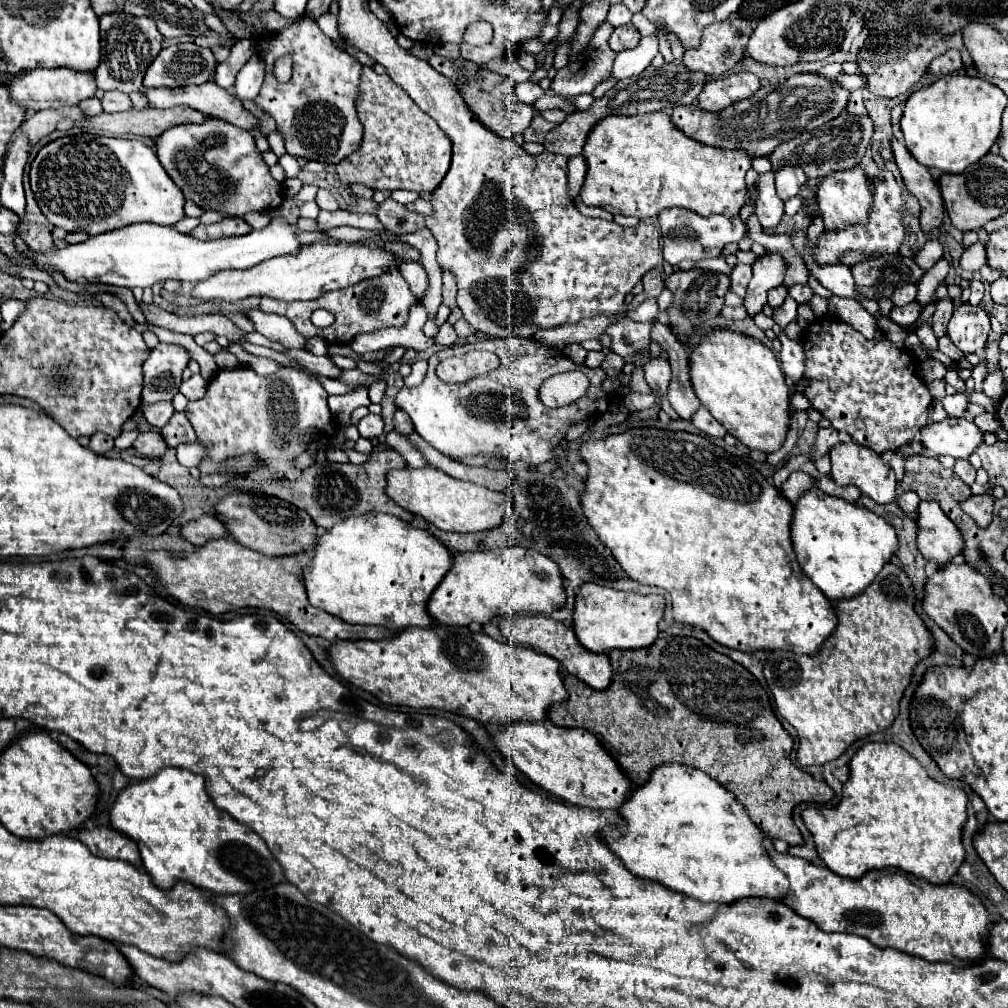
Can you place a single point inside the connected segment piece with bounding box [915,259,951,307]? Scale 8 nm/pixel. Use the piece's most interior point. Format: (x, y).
(926, 287)

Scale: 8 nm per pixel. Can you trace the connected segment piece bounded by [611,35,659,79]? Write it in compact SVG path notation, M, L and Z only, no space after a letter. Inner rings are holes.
M655 35L643 37L641 43L635 49L617 53L611 75L617 77L617 79L625 79L625 77L631 77L631 75L639 75L645 67L649 67L649 63L657 55L657 51L659 51L657 37Z

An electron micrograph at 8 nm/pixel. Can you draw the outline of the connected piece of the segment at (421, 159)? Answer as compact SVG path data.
M363 67L357 113L365 135L359 151L337 165L343 185L361 183L371 189L409 189L431 193L443 181L451 163L449 137L439 129L435 119L421 111L417 103L391 81L389 75L377 75L371 67Z

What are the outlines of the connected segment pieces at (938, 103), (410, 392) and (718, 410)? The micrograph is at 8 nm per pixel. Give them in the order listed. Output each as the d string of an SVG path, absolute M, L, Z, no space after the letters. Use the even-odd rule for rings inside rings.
M967 75L941 77L933 85L923 87L909 95L901 117L901 131L905 135L905 145L911 151L911 155L925 167L937 167L943 173L963 173L967 165L979 161L997 141L1005 105L1007 105L1005 93L997 85L981 77L967 77Z
M519 337L481 339L457 347L447 347L431 355L423 383L417 387L403 387L395 397L395 405L411 417L415 431L427 443L431 443L437 451L441 451L451 459L467 455L485 455L495 459L523 461L527 465L539 465L557 459L553 455L553 449L567 435L571 425L581 423L585 419L593 419L607 411L609 393L601 389L601 383L605 379L607 373L601 367L589 369L583 363L577 365L571 359L567 359L563 351L549 349L541 343L537 345L533 339L519 339ZM473 349L493 351L501 359L499 367L459 385L445 383L435 375L435 367L441 359L447 359L451 355L461 355ZM575 369L583 371L591 379L587 395L565 407L557 409L545 407L539 401L541 383L551 375Z
M715 329L715 333L705 335L699 345L695 345L689 353L691 363L691 383L701 399L701 403L711 411L711 415L725 425L727 433L737 437L745 447L757 449L763 453L779 451L785 443L787 431L789 431L789 419L791 419L791 389L785 383L785 375L779 367L777 355L765 347L761 341L747 337L743 333L727 331L727 329Z

